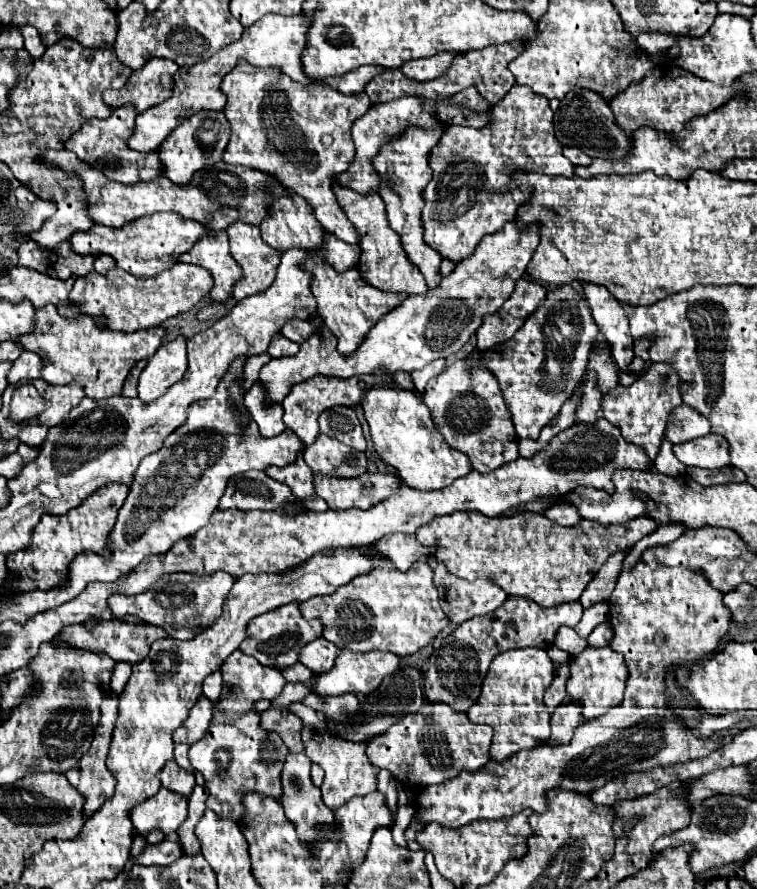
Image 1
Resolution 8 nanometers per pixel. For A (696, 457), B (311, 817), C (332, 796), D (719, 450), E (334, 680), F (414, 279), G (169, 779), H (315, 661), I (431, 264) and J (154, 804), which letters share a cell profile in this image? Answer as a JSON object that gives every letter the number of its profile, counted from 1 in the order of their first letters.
{"A":1,"B":2,"C":3,"D":1,"E":4,"F":5,"G":6,"H":7,"I":8,"J":9}

